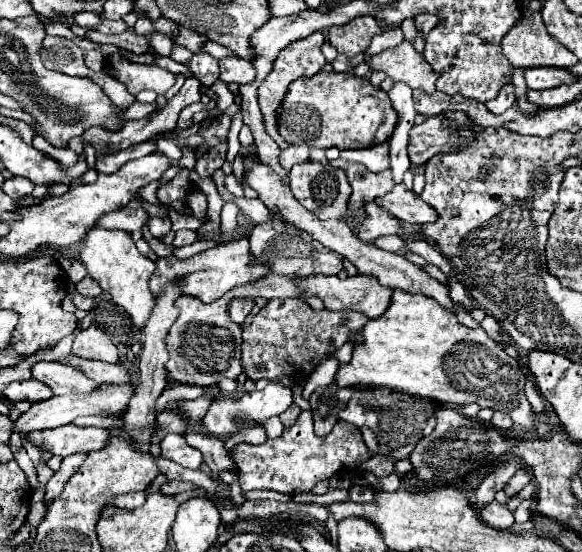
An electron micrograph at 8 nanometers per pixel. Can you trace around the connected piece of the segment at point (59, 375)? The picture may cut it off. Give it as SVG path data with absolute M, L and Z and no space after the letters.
M37 363L33 367L33 379L51 387L53 395L67 395L67 393L91 393L97 389L97 383L89 379L85 373L77 371L75 367L63 363Z

